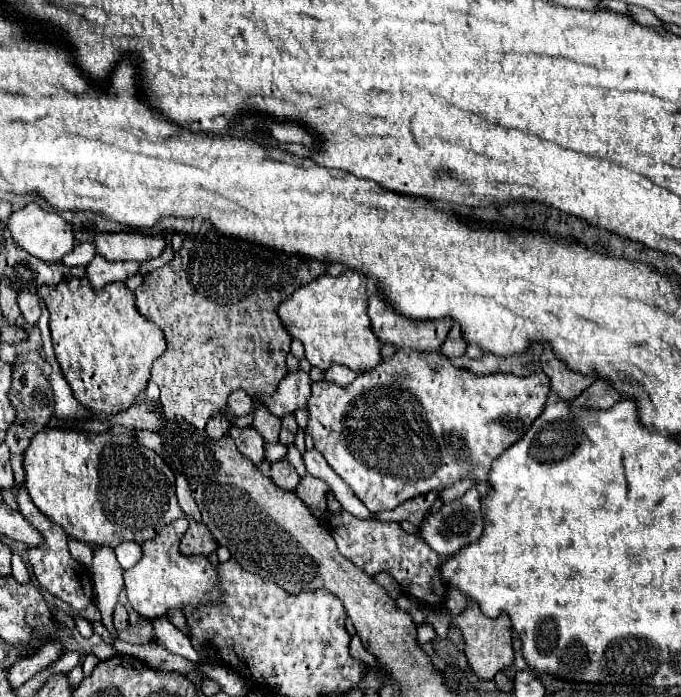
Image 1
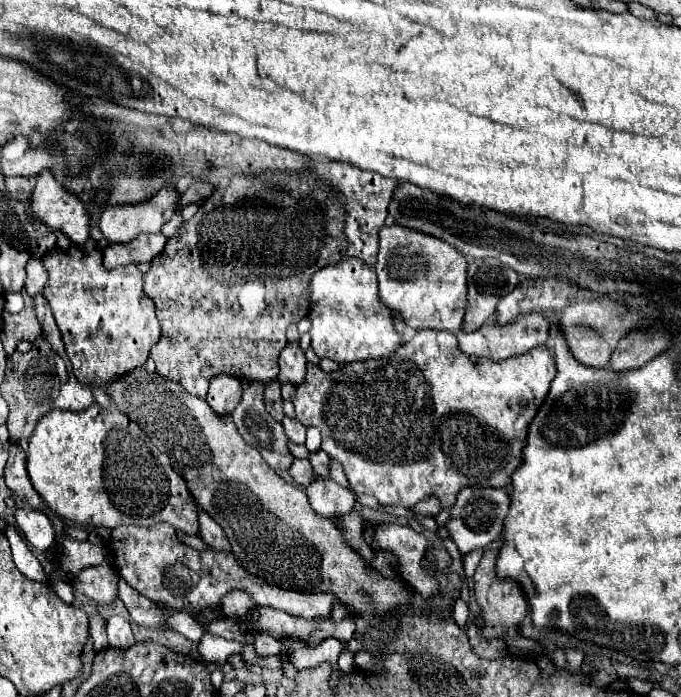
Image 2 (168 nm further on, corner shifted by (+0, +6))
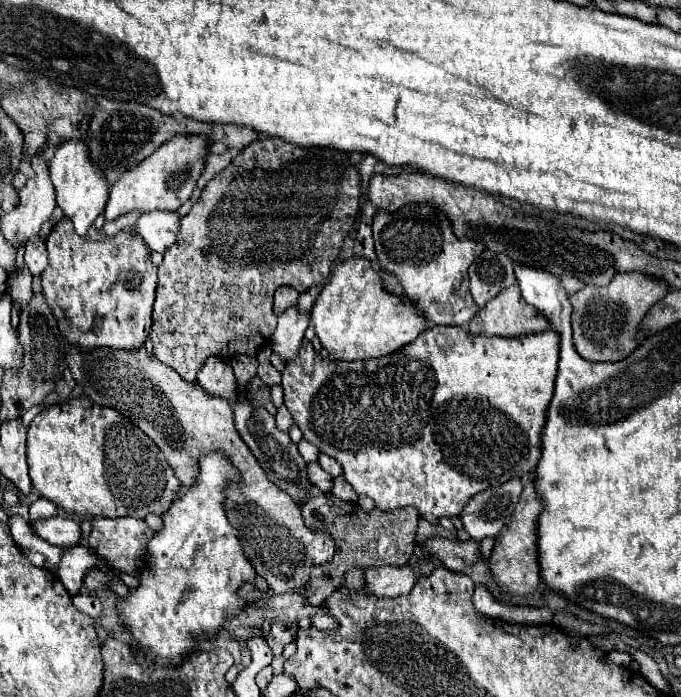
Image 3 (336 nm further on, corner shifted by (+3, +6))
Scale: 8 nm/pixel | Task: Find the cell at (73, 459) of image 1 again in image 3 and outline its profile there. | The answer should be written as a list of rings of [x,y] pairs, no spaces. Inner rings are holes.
[[[72,397],[68,401],[46,407],[36,415],[28,427],[28,467],[34,489],[40,497],[76,515],[94,517],[136,517],[144,519],[148,513],[162,515],[176,495],[180,495],[180,481],[164,459],[156,443],[140,431],[130,419],[116,409],[100,407],[88,397]]]

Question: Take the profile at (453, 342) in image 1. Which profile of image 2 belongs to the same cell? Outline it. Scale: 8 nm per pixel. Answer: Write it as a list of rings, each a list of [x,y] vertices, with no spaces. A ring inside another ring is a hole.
[[[499,259],[473,261],[467,267],[467,313],[461,331],[477,331],[495,313],[501,295],[517,285],[517,273]]]

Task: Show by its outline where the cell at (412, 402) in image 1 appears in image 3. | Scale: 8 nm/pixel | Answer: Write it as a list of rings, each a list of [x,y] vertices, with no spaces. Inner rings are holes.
[[[434,325],[432,329],[422,333],[416,341],[402,347],[400,351],[388,357],[378,357],[378,359],[368,359],[368,361],[336,361],[330,357],[324,359],[320,353],[314,351],[312,343],[304,339],[296,359],[288,361],[282,371],[284,405],[290,409],[294,423],[300,427],[304,439],[314,443],[322,453],[340,461],[344,469],[344,479],[354,487],[358,495],[366,495],[374,499],[380,511],[414,507],[428,523],[436,525],[438,519],[442,517],[460,517],[464,505],[468,505],[468,499],[474,497],[476,493],[496,487],[500,483],[506,483],[514,477],[532,473],[536,469],[536,463],[540,459],[540,435],[546,423],[548,405],[554,395],[558,353],[560,353],[560,337],[558,337],[558,331],[554,329],[546,329],[542,333],[532,333],[532,335],[522,335],[522,337],[484,337],[484,335],[470,335],[470,331],[464,327]]]

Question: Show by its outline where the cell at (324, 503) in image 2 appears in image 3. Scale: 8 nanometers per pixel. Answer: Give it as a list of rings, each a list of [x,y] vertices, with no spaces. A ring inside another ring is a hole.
[[[336,477],[336,479],[334,479],[332,495],[336,495],[336,497],[338,497],[338,499],[342,499],[342,501],[352,501],[352,503],[356,503],[356,501],[358,501],[356,491],[352,491],[352,485],[350,485],[344,477]]]

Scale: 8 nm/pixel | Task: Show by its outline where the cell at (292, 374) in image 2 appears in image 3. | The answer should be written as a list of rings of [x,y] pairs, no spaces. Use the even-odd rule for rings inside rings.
[[[296,305],[286,307],[284,313],[278,317],[278,327],[270,337],[270,347],[282,357],[282,361],[290,361],[298,353],[308,323],[310,313],[300,313]]]

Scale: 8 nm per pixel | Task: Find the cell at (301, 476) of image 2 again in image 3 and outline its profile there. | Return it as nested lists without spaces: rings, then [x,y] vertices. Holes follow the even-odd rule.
[[[310,463],[310,465],[308,465],[308,477],[310,477],[310,481],[312,481],[318,489],[322,489],[324,493],[328,493],[328,491],[332,489],[332,475],[328,475],[318,463]]]

